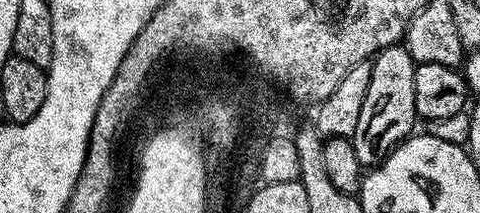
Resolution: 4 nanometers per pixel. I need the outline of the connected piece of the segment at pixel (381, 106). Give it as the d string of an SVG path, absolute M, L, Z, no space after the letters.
M405 44L389 45L374 54L369 62L370 78L366 98L360 107L360 115L353 135L354 150L359 162L370 167L381 162L391 149L415 132L416 95L414 94L414 67L412 55Z

